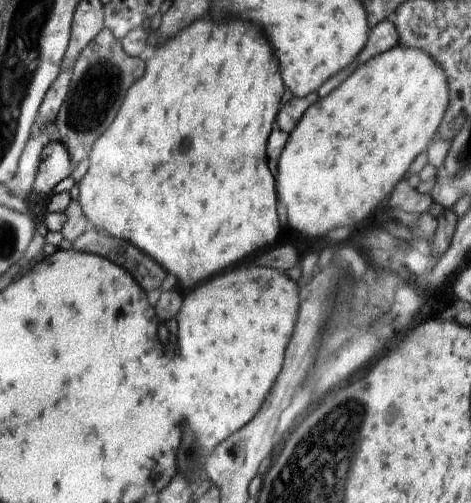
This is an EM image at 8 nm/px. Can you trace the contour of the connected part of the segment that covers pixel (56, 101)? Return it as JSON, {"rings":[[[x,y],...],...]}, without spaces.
{"rings":[[[61,67],[59,75],[45,93],[38,117],[31,130],[31,136],[49,125],[53,125],[61,105],[66,101],[73,73],[73,69]]]}

